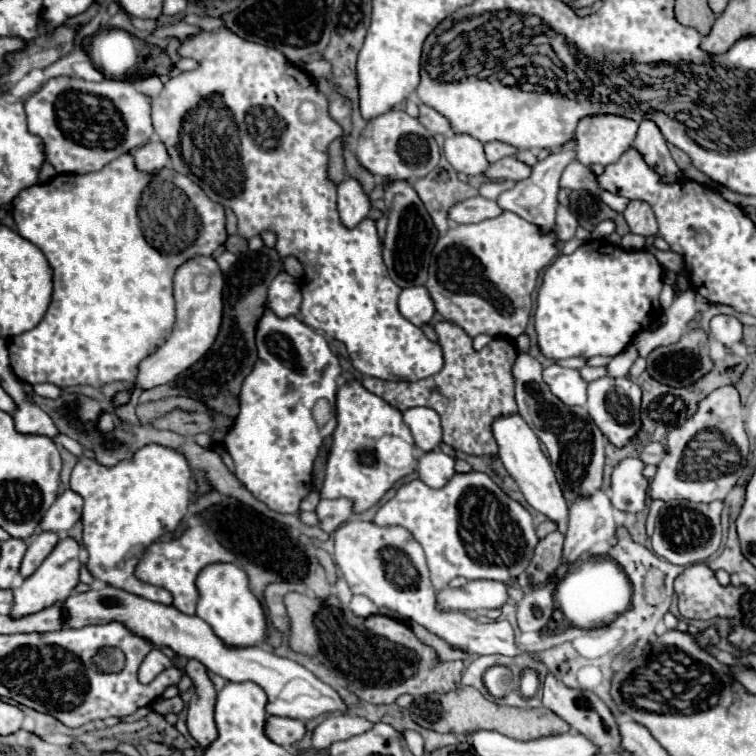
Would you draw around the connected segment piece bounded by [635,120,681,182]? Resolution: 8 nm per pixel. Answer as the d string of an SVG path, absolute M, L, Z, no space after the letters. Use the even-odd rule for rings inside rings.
M651 120L639 122L639 130L635 136L635 148L643 154L647 164L657 168L657 172L663 176L665 182L679 180L681 170L673 162L667 142L665 142L659 126L655 126L655 122L651 122Z

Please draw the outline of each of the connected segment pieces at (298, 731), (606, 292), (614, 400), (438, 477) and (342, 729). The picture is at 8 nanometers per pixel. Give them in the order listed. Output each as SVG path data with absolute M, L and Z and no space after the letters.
M271 716L271 718L267 718L265 732L273 742L277 742L281 746L291 746L291 744L299 742L307 730L305 730L305 724L301 720Z
M589 240L573 254L559 254L545 270L537 296L535 330L547 358L615 356L631 338L659 320L663 268L649 250L623 250L607 240Z
M603 376L593 382L589 382L589 400L587 400L587 410L597 424L597 428L615 444L615 446L625 446L631 436L635 436L641 428L639 420L639 406L641 406L641 388L631 382L627 376L625 378L611 378Z
M439 448L427 452L427 454L421 454L421 458L417 460L417 474L419 478L431 486L431 488L441 488L445 486L451 476L455 474L455 468L453 468L453 458L443 454Z
M351 714L327 716L313 732L313 750L327 750L333 742L363 734L371 726L373 724L361 716L351 716Z

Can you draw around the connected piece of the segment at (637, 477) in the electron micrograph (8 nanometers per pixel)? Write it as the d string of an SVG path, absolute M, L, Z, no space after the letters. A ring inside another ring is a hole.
M639 458L621 460L611 474L611 504L621 512L641 512L649 482L641 474L643 462Z

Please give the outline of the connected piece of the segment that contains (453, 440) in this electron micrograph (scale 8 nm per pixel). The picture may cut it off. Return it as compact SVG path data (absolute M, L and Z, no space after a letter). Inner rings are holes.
M437 322L435 332L443 350L443 370L419 380L419 382L387 382L379 378L365 378L363 386L383 398L387 404L405 412L413 406L433 408L441 416L443 442L471 456L497 458L495 436L491 434L491 422L499 414L515 414L515 378L511 378L511 366L515 364L517 350L507 338L493 338L481 352L475 352L471 338L451 322Z

